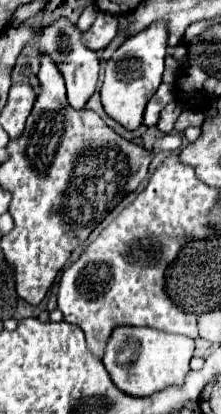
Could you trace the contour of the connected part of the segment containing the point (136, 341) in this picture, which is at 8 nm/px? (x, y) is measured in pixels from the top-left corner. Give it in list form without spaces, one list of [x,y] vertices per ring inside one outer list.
[[[118,327],[104,353],[104,367],[112,383],[130,397],[150,397],[166,387],[180,387],[190,373],[194,341],[184,335],[164,333],[150,327]]]

